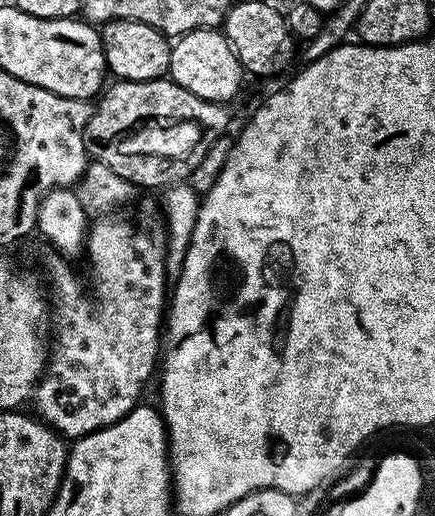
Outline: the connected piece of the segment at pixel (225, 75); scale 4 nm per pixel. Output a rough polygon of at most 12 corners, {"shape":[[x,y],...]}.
{"shape":[[221,31],[177,37],[169,79],[230,102],[244,69]]}

